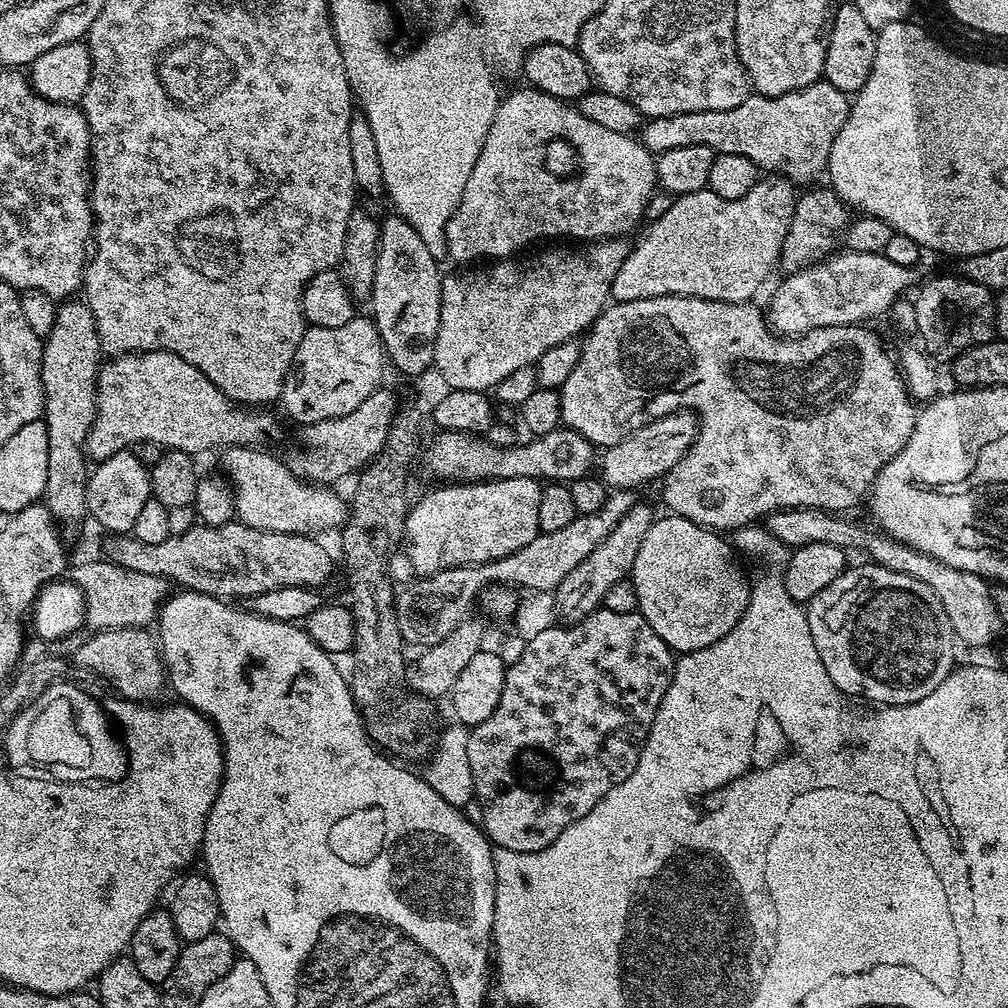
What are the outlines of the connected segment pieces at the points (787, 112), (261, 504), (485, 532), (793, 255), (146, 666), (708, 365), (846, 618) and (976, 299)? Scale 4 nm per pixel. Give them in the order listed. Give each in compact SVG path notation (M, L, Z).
M821 78L809 88L794 90L790 94L750 94L744 99L742 106L734 106L730 110L698 110L686 114L654 116L641 127L638 139L644 145L644 149L653 154L666 150L682 150L682 146L710 146L717 154L742 154L765 173L779 174L797 186L804 186L812 182L807 180L814 179L819 172L821 175L827 169L830 146L834 146L838 130L842 130L846 122L849 107L849 93L830 86L827 80Z
M263 447L255 448L225 448L223 475L234 489L236 497L235 519L239 523L257 528L258 530L270 530L271 532L297 532L299 536L312 536L316 532L328 532L344 527L350 513L349 505L344 505L344 500L335 492L335 487L327 483L312 483L301 479L291 471L289 465L278 457L264 452Z
M506 478L505 480L485 480L483 482L452 482L447 486L436 486L433 492L428 492L420 501L413 503L408 509L408 517L404 519L404 534L402 537L402 548L408 551L408 560L412 563L412 568L416 571L417 577L433 576L436 572L441 572L447 568L461 568L471 564L485 564L494 562L498 558L506 558L514 554L514 550L522 550L534 538L541 533L538 526L538 502L540 501L540 490L542 484L537 478Z
M809 187L808 193L801 195L796 201L794 218L790 218L790 230L786 230L786 242L782 242L782 250L778 261L781 273L797 272L819 264L821 260L837 251L836 243L841 243L842 237L850 223L850 209L838 198L831 187Z
M147 627L106 629L87 637L84 645L76 652L75 663L97 672L104 680L109 680L126 700L156 702L160 691L166 688L166 669L160 646L155 635Z
M659 296L658 298L642 298L638 302L615 302L609 303L608 307L600 313L600 317L592 324L586 333L586 339L583 341L580 357L578 358L578 366L574 366L574 370L570 373L570 378L566 378L566 382L558 389L560 394L560 405L562 406L562 414L560 415L563 427L572 428L578 434L582 434L582 438L586 438L593 446L607 446L616 444L622 438L626 438L634 430L638 430L642 426L646 426L646 422L654 422L658 418L668 416L672 412L687 410L695 412L700 422L700 432L696 435L696 441L690 446L690 450L683 456L676 465L663 477L664 484L664 504L669 513L674 516L681 516L690 522L700 524L703 528L711 528L713 530L735 530L744 528L748 524L754 524L763 521L771 512L781 512L787 508L821 508L824 512L834 512L837 514L847 513L847 508L852 508L856 503L863 501L865 497L872 491L872 483L878 478L878 474L886 466L886 462L890 462L890 458L894 458L894 454L898 454L898 450L902 450L902 446L906 446L906 442L910 442L910 434L914 434L914 426L918 415L917 405L908 394L908 387L904 384L903 375L898 367L894 356L884 349L884 344L871 332L871 327L861 326L859 324L847 324L846 326L826 326L825 328L815 328L805 334L805 336L793 336L785 338L777 334L770 327L765 313L755 308L755 303L745 302L724 302L722 300L707 300L706 298L694 298L693 296Z
M863 563L857 568L845 567L844 573L834 578L822 594L808 601L810 638L814 638L826 674L830 674L840 692L876 706L913 704L918 702L918 698L926 698L926 694L930 694L930 690L937 688L952 672L954 637L950 618L946 618L946 610L942 610L942 602L934 598L930 586L906 574L886 570L880 564Z
M959 274L936 276L922 284L919 285L920 293L914 296L914 303L918 336L924 339L922 348L929 357L955 358L967 348L990 342L996 336L996 300L989 289Z

